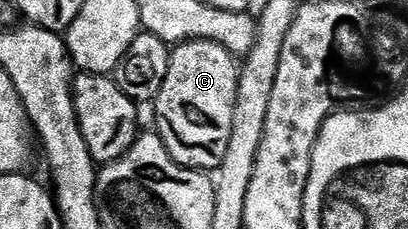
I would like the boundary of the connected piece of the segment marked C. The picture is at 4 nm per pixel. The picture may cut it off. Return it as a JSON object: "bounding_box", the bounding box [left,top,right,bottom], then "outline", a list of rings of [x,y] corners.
{"bounding_box":[152,41,239,171],"outline":[[[185,41],[183,45],[171,48],[168,75],[164,75],[164,83],[152,102],[152,108],[153,128],[176,163],[199,171],[216,171],[220,163],[224,163],[228,139],[232,136],[232,111],[236,107],[239,68],[234,54],[215,41]]]}

